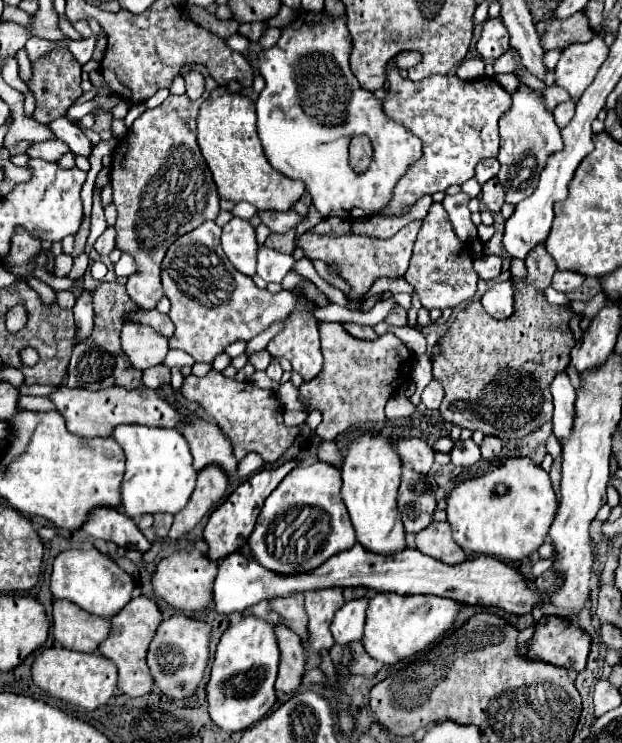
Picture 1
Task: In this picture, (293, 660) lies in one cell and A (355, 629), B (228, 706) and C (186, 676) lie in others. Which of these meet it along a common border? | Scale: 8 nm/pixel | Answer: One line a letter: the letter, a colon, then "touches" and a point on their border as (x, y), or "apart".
A: apart
B: touches (279, 657)
C: apart

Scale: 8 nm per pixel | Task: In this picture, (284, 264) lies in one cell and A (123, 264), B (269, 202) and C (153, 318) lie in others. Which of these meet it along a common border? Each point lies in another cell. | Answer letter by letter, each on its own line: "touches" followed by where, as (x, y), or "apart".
A: apart
B: apart
C: apart

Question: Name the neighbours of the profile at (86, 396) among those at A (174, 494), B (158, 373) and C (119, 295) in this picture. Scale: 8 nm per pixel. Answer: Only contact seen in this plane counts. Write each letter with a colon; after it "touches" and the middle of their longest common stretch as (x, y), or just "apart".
A: touches (142, 424)
B: touches (150, 388)
C: touches (102, 388)

